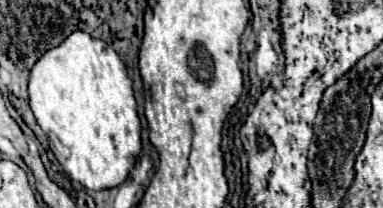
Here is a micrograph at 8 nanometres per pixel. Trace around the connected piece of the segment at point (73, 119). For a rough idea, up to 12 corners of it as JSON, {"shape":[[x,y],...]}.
{"shape":[[73,33],[29,101],[65,173],[119,187],[141,121],[119,55]]}

